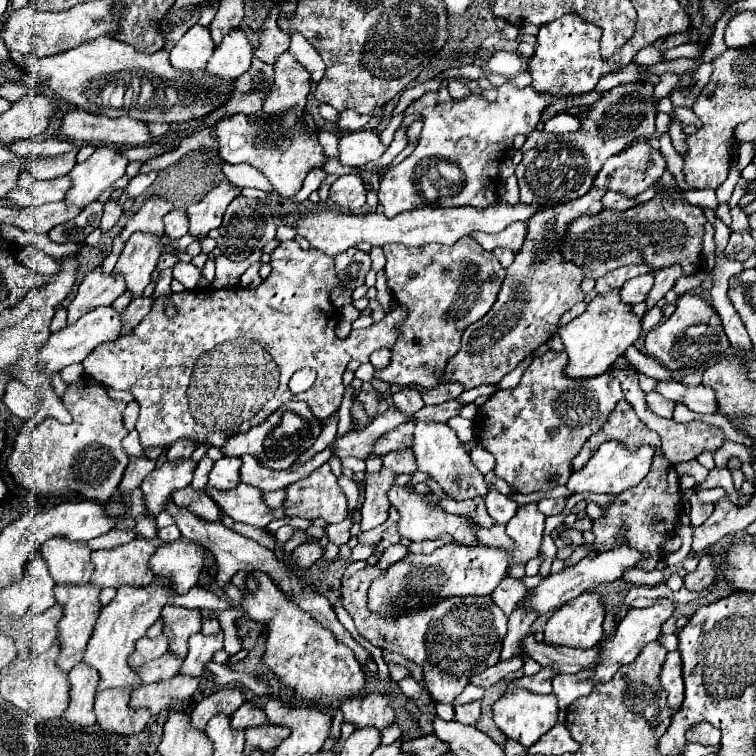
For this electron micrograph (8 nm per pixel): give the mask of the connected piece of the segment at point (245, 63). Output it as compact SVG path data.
M231 29L223 41L215 47L209 63L207 73L219 75L227 81L243 75L253 59L253 47L243 29Z

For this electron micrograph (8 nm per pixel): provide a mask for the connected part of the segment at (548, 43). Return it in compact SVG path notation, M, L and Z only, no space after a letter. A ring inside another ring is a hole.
M563 15L539 29L537 51L529 59L529 73L533 77L531 85L541 93L551 93L557 97L557 103L547 107L547 111L543 111L541 121L547 121L557 113L565 111L569 107L567 97L593 91L599 79L613 71L611 63L603 59L599 53L599 39L601 29L589 21L583 21L581 17Z

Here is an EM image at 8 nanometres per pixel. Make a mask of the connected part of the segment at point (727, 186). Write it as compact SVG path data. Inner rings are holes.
M737 147L733 149L733 163L731 163L731 171L729 171L729 177L727 177L727 181L717 189L717 201L719 203L729 203L729 199L731 199L731 195L733 195L733 189L735 189L735 183L739 181L739 173L737 173L737 169L735 169L735 163L737 163Z

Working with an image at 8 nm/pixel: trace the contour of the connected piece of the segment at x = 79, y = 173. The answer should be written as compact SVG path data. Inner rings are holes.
M97 147L95 153L83 163L75 165L69 173L73 187L65 195L65 201L75 207L85 207L99 199L119 177L125 175L127 157L111 147Z

